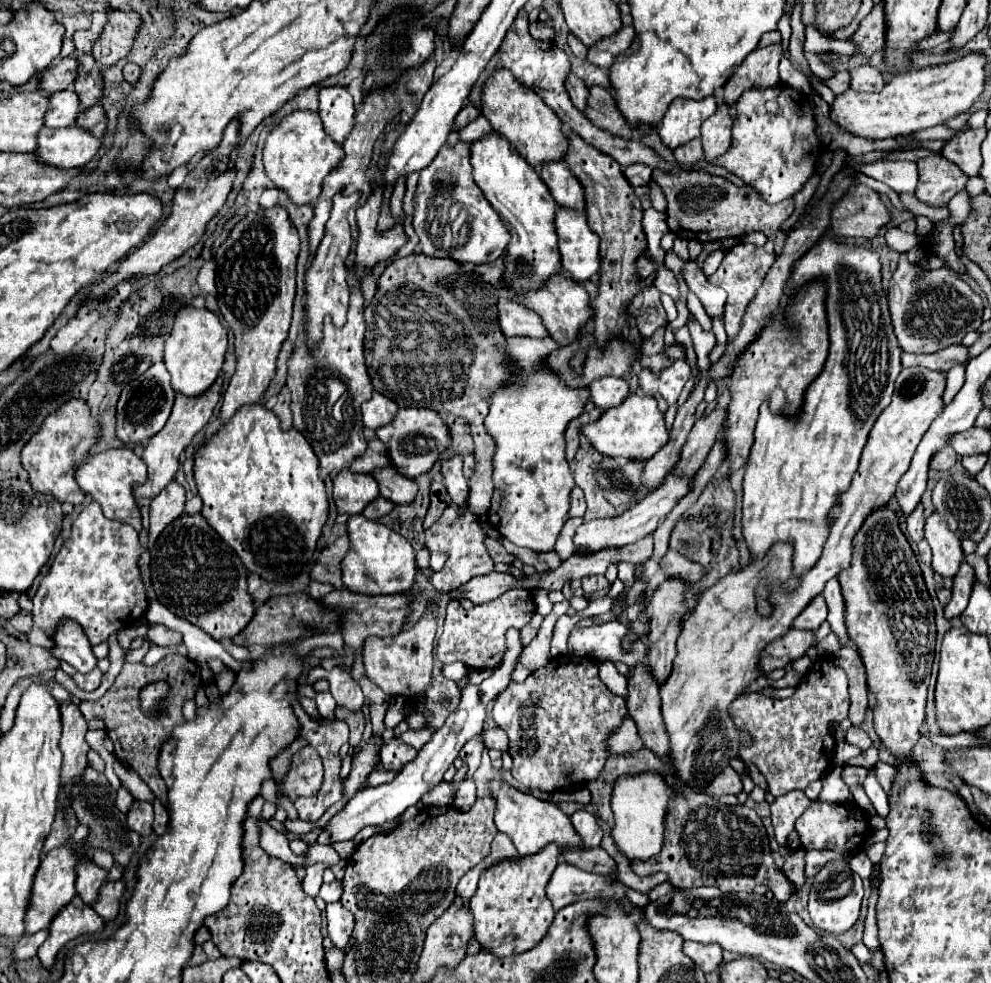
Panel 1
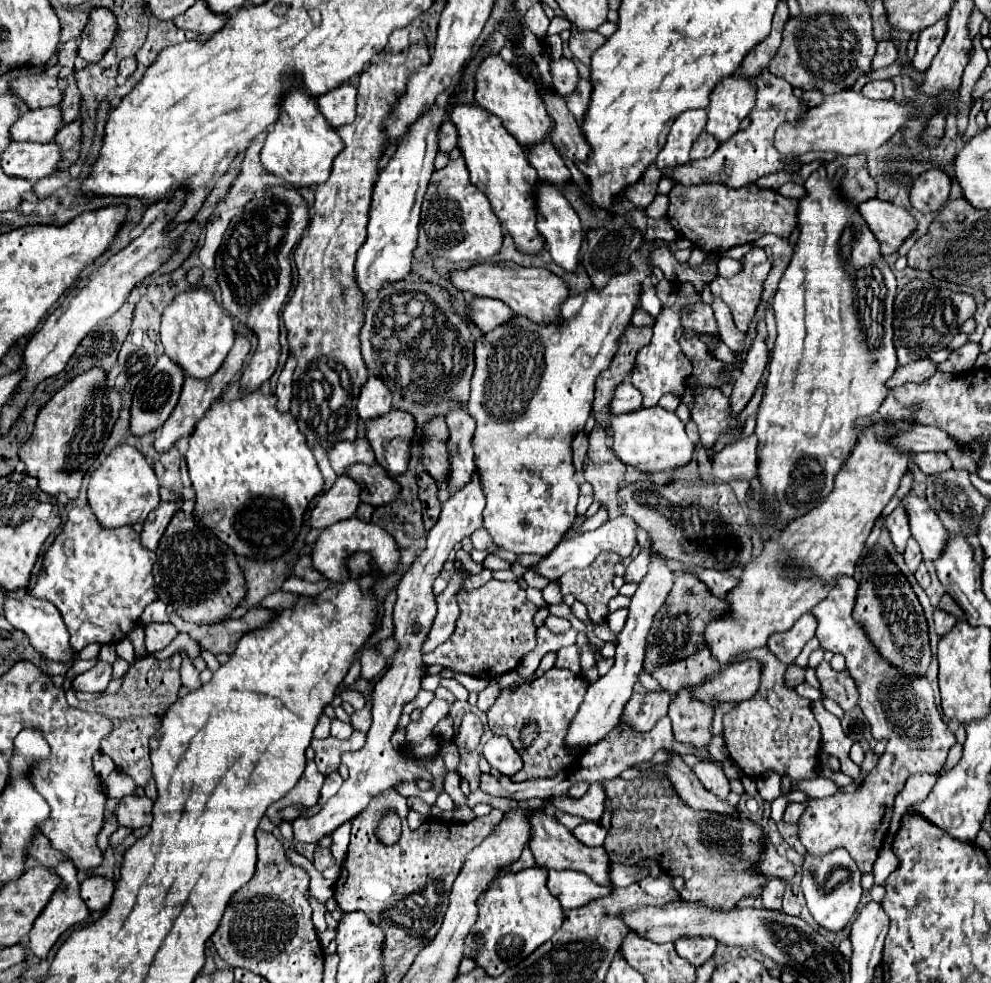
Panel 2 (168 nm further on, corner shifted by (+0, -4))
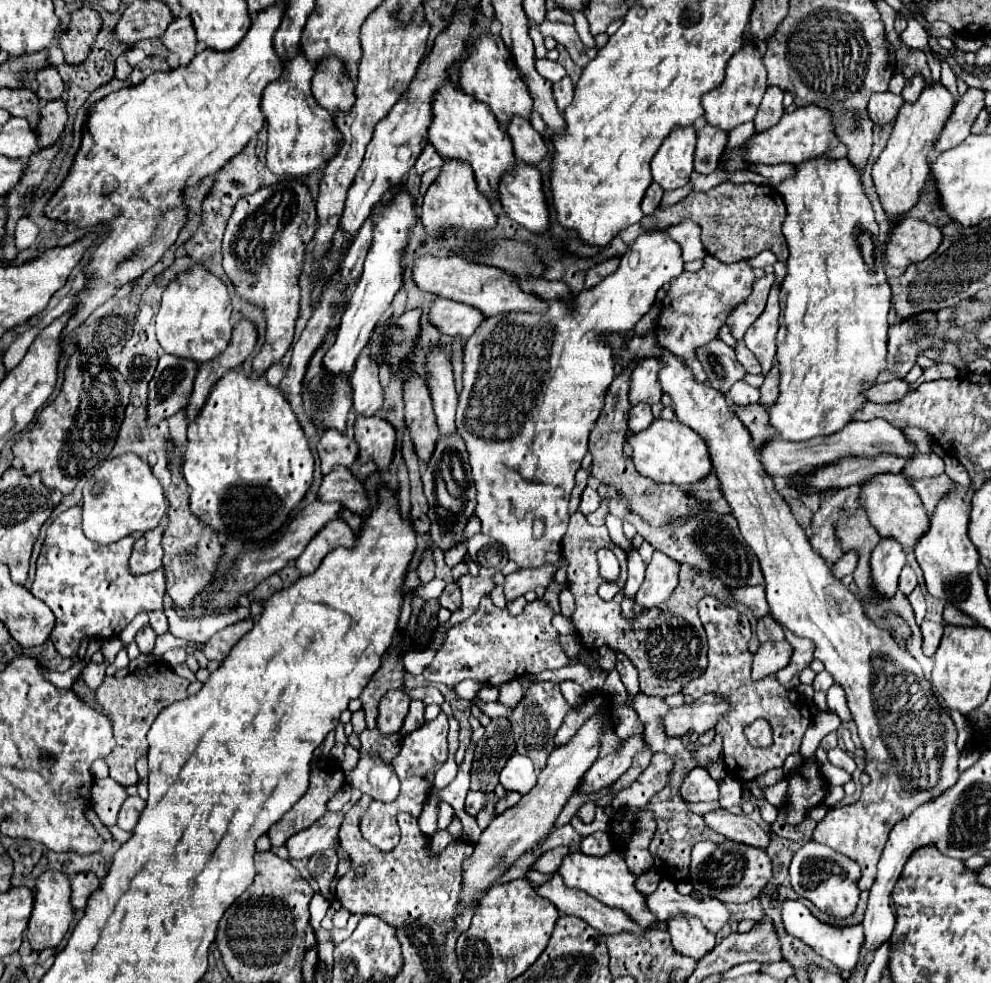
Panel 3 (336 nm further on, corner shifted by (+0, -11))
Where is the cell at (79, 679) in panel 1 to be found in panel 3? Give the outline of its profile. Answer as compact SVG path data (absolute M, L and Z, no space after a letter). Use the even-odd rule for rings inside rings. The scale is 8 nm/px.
M89 663L89 665L83 669L83 681L85 681L85 685L87 685L91 691L99 689L99 685L103 683L103 679L105 679L105 669L107 669L107 663L101 663L101 665Z

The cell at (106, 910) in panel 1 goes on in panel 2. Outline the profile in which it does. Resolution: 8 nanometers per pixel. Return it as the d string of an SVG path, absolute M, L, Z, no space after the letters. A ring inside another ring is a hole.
M91 874L91 876L85 876L81 882L83 882L81 898L87 904L87 908L93 910L93 912L105 910L105 906L111 902L111 896L113 896L113 890L115 890L113 880Z

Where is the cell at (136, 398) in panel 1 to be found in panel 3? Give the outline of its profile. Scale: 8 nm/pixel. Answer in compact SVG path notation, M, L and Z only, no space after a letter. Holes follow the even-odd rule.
M173 355L159 359L157 371L149 383L147 425L157 425L181 411L193 391L197 363Z

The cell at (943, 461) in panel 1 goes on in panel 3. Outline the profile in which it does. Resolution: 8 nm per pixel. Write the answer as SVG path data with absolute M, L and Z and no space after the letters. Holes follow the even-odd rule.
M917 453L907 465L905 465L905 475L913 477L913 479L923 479L923 477L937 477L941 473L945 473L945 463L939 455L931 453L931 455L921 455Z

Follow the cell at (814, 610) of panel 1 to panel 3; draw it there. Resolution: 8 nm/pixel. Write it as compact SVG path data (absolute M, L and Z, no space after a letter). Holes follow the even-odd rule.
M787 641L779 643L763 643L753 657L753 679L761 679L769 673L777 673L779 669L787 667L793 647Z

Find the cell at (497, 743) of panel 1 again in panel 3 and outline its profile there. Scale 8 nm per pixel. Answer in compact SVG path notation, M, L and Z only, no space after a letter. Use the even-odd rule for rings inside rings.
M513 753L513 757L509 757L509 761L505 763L505 769L501 771L499 781L505 789L529 793L537 783L537 775L533 771L533 763L529 761L529 757Z

